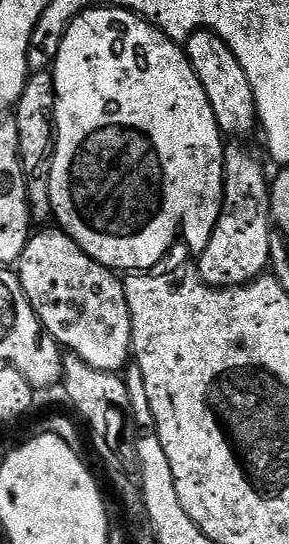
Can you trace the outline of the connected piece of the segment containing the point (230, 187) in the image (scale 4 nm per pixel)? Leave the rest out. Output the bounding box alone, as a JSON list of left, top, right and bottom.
[197,146,270,287]

